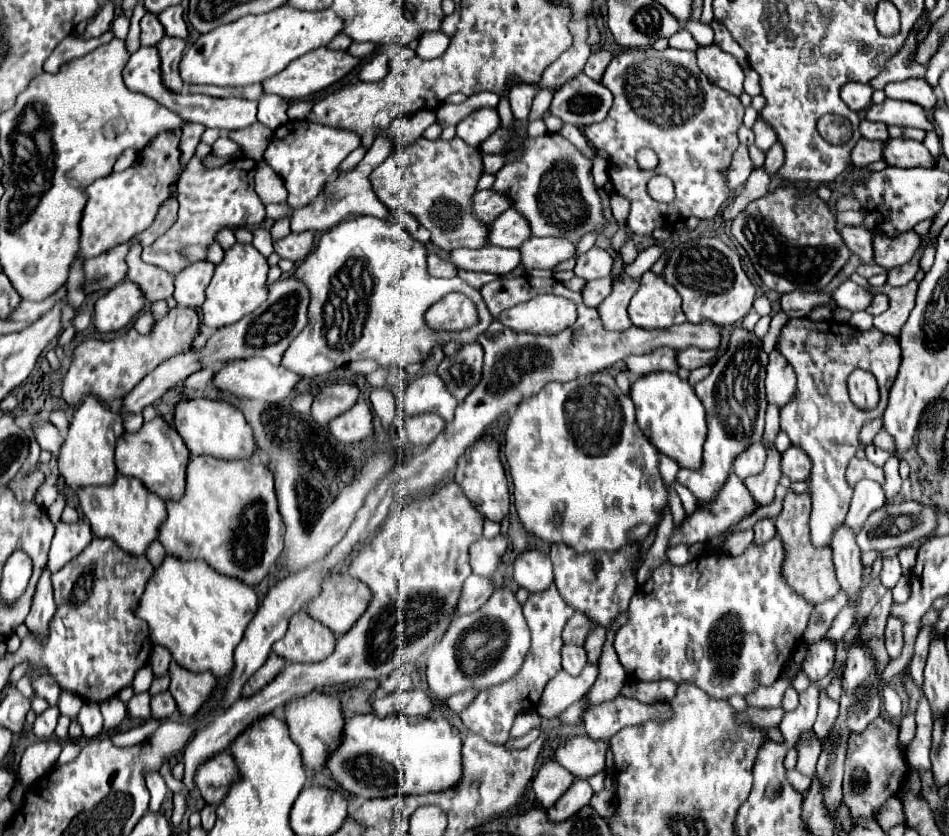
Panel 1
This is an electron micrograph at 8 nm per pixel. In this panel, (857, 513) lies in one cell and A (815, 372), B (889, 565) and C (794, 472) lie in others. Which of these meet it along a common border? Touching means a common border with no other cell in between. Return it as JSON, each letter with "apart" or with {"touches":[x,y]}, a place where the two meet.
{"A":{"touches":[848,504]},"B":"apart","C":"apart"}

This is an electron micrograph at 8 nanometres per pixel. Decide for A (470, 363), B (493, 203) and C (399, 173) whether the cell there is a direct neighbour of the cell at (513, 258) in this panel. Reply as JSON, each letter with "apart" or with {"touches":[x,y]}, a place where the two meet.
{"A":"apart","B":"apart","C":{"touches":[468,248]}}

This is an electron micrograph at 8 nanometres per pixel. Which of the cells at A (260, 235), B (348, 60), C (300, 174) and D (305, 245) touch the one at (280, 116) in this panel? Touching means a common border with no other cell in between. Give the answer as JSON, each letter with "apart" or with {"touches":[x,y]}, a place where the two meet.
{"A":"apart","B":{"touches":[278,95]},"C":{"touches":[281,125]},"D":"apart"}

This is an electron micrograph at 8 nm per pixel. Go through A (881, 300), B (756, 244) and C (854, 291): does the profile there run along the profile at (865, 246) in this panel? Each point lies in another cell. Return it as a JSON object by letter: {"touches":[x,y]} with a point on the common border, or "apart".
{"A":"apart","B":{"touches":[845,243]},"C":"apart"}

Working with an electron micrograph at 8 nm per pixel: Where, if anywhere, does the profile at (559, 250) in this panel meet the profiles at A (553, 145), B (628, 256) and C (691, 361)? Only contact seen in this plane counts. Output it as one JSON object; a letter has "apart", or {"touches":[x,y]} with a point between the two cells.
{"A":{"touches":[556,236]},"B":"apart","C":"apart"}

